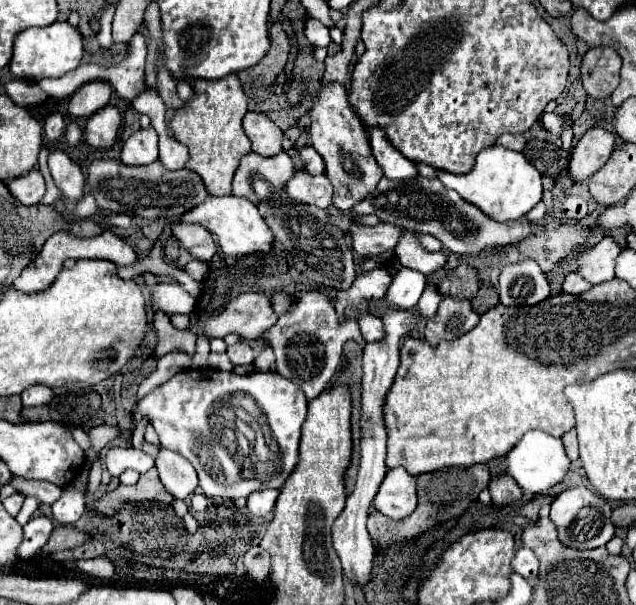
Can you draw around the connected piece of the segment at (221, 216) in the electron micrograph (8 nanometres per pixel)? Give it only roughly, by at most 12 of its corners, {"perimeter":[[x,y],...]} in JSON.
{"perimeter":[[206,197],[184,223],[216,235],[228,257],[268,253],[274,233],[256,205]]}

